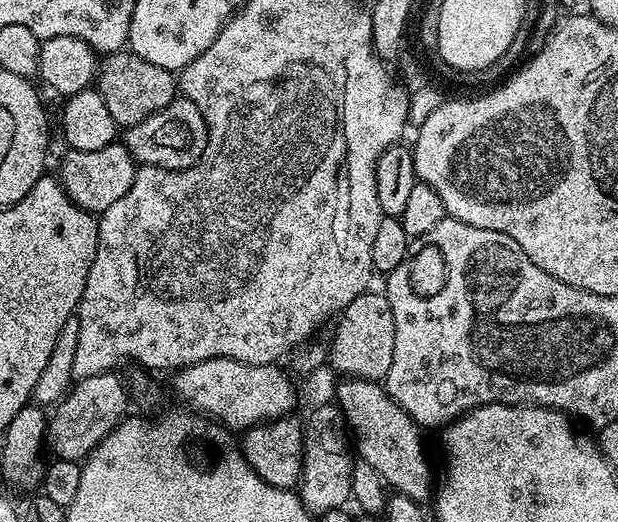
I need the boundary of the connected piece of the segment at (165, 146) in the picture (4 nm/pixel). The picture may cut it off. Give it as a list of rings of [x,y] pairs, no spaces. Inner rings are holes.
[[[183,98],[174,99],[164,109],[152,113],[134,126],[127,127],[124,133],[122,142],[137,163],[172,171],[192,168],[200,160],[208,144],[208,127],[201,111],[198,106]]]

